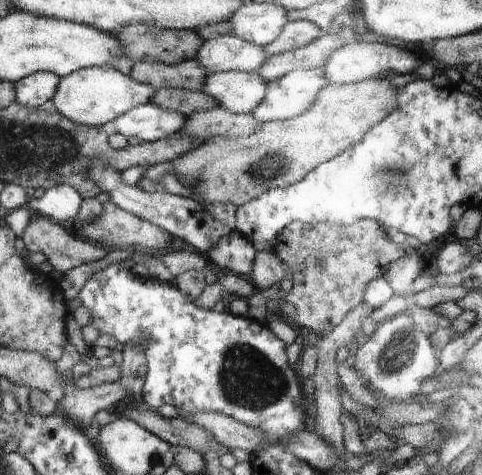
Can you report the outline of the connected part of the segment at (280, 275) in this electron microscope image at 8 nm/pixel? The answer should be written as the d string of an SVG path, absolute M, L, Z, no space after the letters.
M260 250L256 254L255 265L249 277L256 289L263 291L281 280L290 279L291 270L278 258L277 254Z

